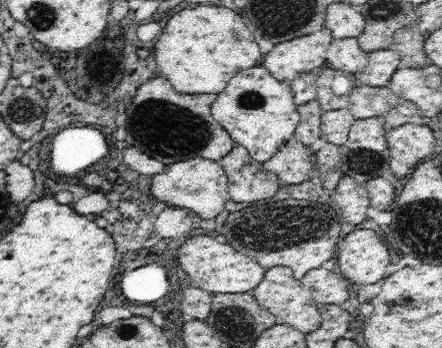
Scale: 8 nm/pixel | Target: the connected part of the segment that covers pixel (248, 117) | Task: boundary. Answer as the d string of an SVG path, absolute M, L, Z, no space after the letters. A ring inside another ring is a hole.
M256 65L252 69L244 69L232 77L228 87L218 94L212 102L211 114L214 120L220 124L236 142L236 145L245 147L248 153L256 161L264 163L268 161L288 140L290 140L301 121L301 115L293 100L293 91L289 82L278 81L262 65Z

